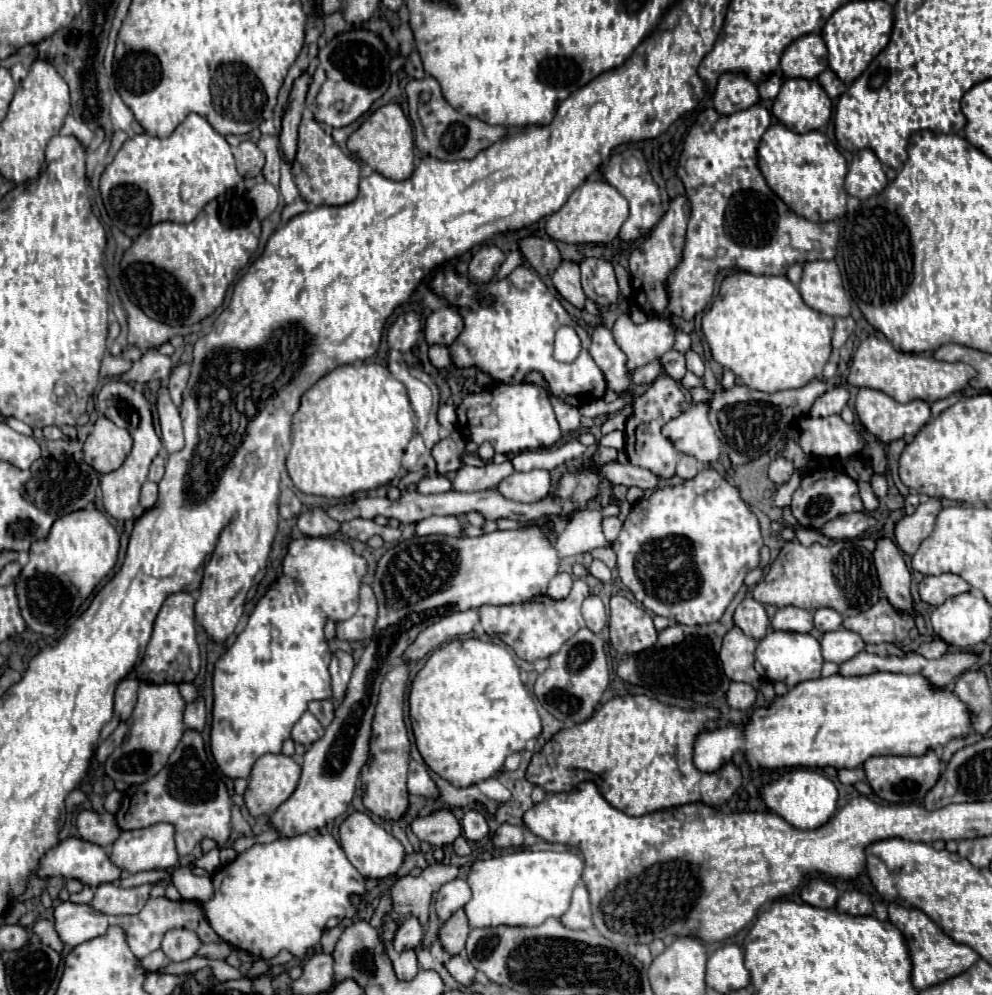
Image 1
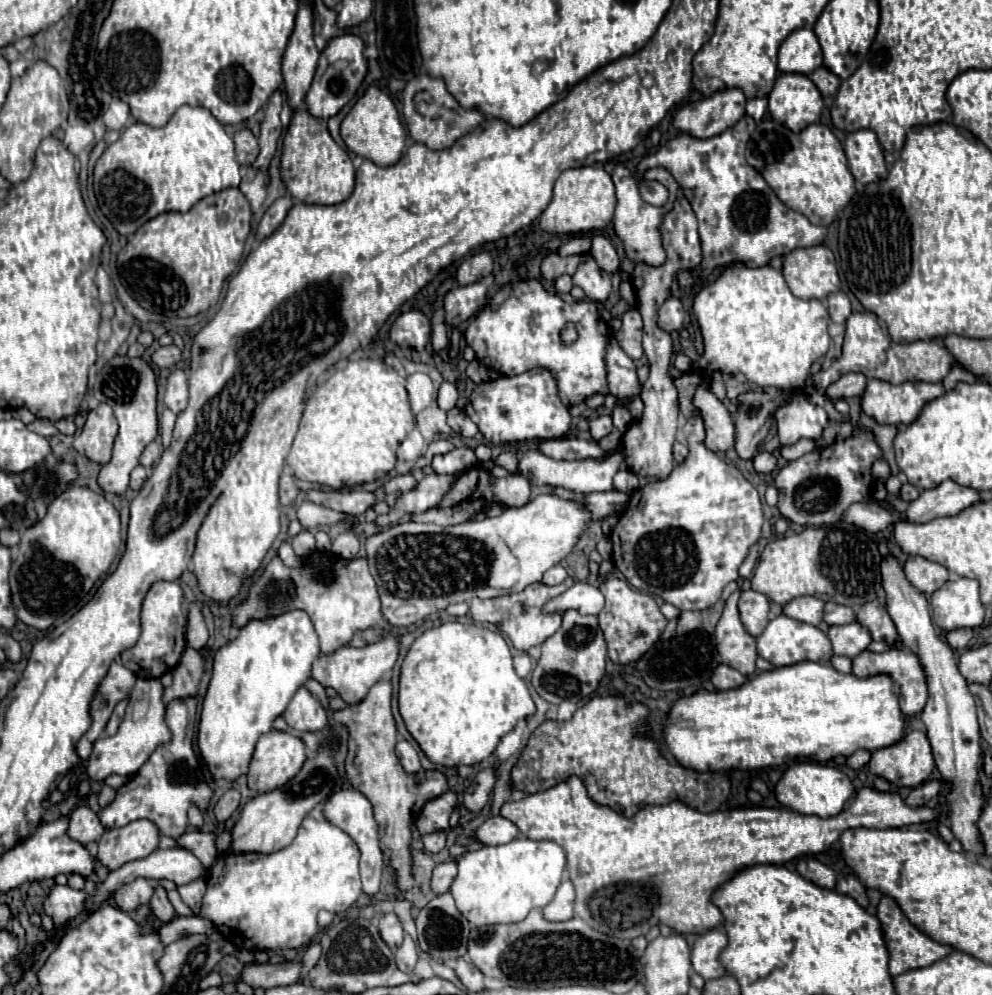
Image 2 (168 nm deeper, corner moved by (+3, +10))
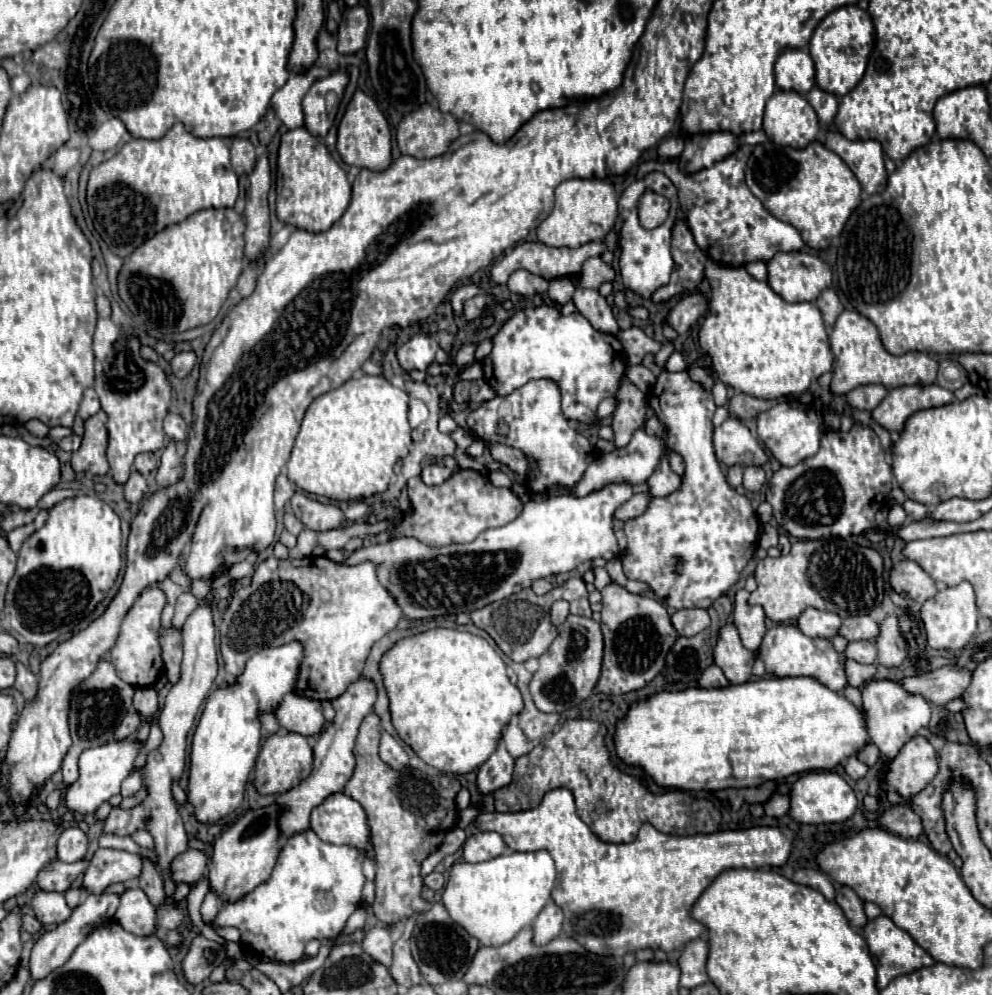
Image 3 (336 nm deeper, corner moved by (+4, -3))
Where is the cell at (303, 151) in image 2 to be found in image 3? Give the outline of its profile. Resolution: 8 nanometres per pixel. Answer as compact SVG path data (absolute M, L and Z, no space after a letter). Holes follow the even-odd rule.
M307 128L287 130L281 136L277 160L277 218L309 232L329 230L347 210L351 184L345 170L333 160L327 146L313 138Z

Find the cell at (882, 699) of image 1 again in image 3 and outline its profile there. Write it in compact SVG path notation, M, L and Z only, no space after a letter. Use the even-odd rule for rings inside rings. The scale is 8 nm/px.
M799 676L799 678L759 678L745 682L741 686L727 686L727 688L687 688L683 692L659 692L653 698L647 698L643 702L637 702L629 708L627 716L617 722L617 732L615 732L615 746L617 746L617 756L627 762L641 766L659 786L665 788L677 788L677 790L725 790L725 788L749 788L749 786L759 786L767 780L783 780L791 774L801 774L809 770L833 770L837 764L843 760L857 756L867 744L869 744L869 728L867 728L867 718L861 708L857 708L851 700L847 700L841 692L829 690L825 684L821 684L817 678L809 676Z

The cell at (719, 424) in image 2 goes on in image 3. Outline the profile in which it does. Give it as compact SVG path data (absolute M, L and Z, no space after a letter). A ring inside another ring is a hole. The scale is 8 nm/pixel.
M733 416L713 430L713 446L715 446L717 460L723 460L723 464L727 466L733 464L761 466L767 460L763 448L751 436L747 426Z

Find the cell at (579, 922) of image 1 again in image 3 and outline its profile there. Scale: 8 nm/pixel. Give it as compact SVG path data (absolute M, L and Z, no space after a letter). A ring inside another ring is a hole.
M551 900L547 902L545 910L541 910L541 914L537 916L535 924L533 924L533 942L537 946L557 938L563 930L563 910Z

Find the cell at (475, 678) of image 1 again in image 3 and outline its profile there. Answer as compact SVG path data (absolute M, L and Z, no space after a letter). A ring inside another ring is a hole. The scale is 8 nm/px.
M435 628L411 638L399 640L381 660L381 674L391 702L391 718L397 734L429 766L459 776L483 766L497 750L503 728L513 716L523 712L523 698L509 682L505 662L493 646L475 634L451 628Z

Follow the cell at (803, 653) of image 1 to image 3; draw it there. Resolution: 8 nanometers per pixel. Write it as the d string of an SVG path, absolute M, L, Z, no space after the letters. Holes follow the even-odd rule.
M777 624L771 630L767 630L763 644L757 652L757 658L763 660L765 670L773 676L811 676L819 682L825 682L831 690L841 690L847 684L845 668L843 668L843 656L837 654L829 640L823 638L809 638L797 630L793 624Z

